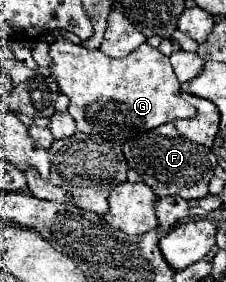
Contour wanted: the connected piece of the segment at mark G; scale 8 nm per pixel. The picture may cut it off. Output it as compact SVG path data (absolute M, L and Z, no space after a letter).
M59 37L51 43L49 55L53 59L51 73L61 93L69 97L69 115L75 119L77 131L81 133L99 135L123 145L127 139L171 123L173 119L195 117L195 107L181 99L181 83L175 79L169 57L147 43L123 59L113 59L99 49L89 49Z

